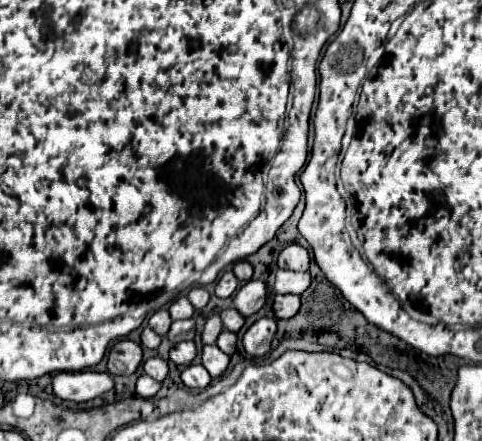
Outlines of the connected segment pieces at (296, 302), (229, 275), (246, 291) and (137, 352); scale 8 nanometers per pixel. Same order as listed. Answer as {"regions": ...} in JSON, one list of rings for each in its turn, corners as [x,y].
{"regions":[[[[287,293],[287,295],[275,295],[275,303],[273,303],[273,311],[277,319],[291,319],[301,307],[301,299],[299,295]]],[[[225,271],[215,287],[215,295],[217,297],[231,297],[237,291],[237,287],[239,287],[239,281],[233,275],[233,271]]],[[[247,281],[233,297],[233,307],[243,315],[249,317],[253,313],[257,313],[267,299],[267,289],[265,283],[261,281]]],[[[123,339],[113,345],[107,359],[107,369],[111,375],[133,375],[141,363],[141,345]]]]}

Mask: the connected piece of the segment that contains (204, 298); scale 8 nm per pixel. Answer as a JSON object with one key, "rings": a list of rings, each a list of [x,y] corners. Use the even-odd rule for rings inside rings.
{"rings":[[[193,287],[187,297],[189,297],[189,301],[191,301],[191,305],[195,309],[203,309],[207,305],[207,301],[209,301],[209,293],[203,287]]]}

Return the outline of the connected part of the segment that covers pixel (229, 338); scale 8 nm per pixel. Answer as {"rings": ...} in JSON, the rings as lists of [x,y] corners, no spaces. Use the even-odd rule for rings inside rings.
{"rings":[[[223,329],[221,335],[219,335],[219,339],[217,339],[217,345],[219,345],[227,355],[233,355],[233,353],[235,353],[235,345],[237,345],[237,335],[231,333],[231,331],[227,331],[227,329]]]}

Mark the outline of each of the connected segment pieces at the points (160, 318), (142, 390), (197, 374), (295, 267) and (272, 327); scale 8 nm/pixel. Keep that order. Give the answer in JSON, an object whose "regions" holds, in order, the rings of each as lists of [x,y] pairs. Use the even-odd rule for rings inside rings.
{"regions":[[[[159,309],[159,311],[153,313],[151,319],[149,319],[149,327],[155,329],[159,335],[167,335],[171,323],[173,323],[173,319],[171,319],[171,315],[169,315],[167,309]]],[[[141,375],[141,377],[137,379],[137,393],[139,393],[141,397],[145,397],[145,399],[157,395],[159,389],[161,389],[161,383],[155,381],[155,379],[151,379],[149,375]]],[[[187,365],[181,373],[181,379],[189,389],[205,389],[211,383],[211,377],[203,365]]],[[[293,243],[287,245],[279,255],[279,267],[289,271],[307,271],[309,269],[309,253],[305,247]]],[[[259,319],[259,321],[255,321],[247,329],[247,333],[243,335],[243,347],[245,347],[245,351],[251,357],[261,357],[261,355],[269,353],[275,331],[277,331],[275,319]]]]}

